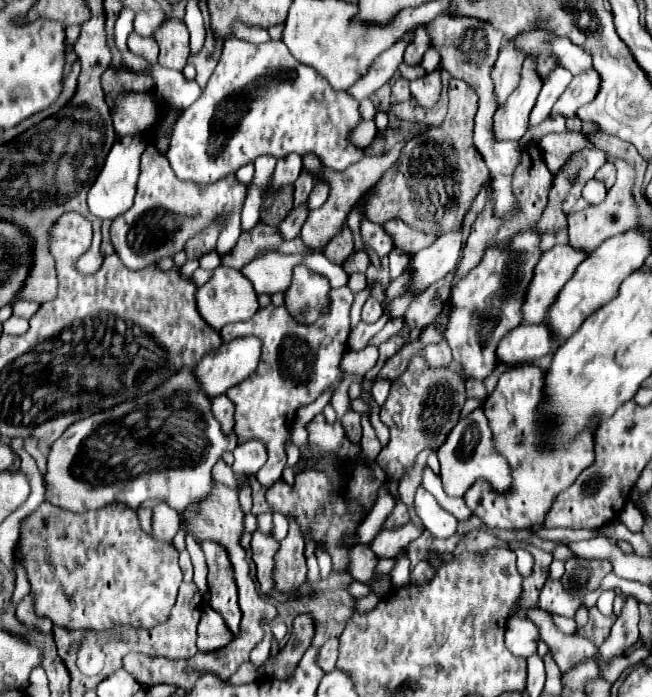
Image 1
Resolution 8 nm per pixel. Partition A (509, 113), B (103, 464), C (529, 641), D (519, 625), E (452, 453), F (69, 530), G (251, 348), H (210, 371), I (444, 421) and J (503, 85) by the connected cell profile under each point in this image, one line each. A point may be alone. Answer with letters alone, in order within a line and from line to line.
A
B
C D
E
F
G H
I
J

